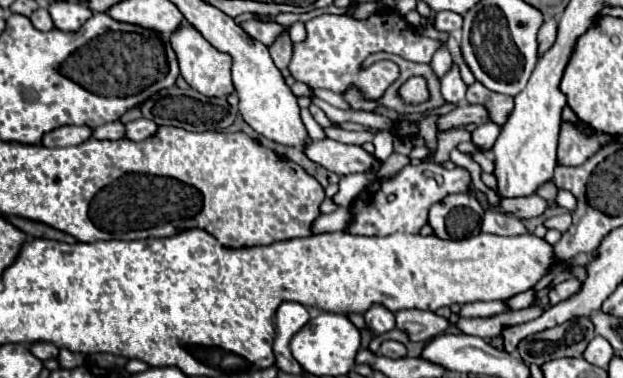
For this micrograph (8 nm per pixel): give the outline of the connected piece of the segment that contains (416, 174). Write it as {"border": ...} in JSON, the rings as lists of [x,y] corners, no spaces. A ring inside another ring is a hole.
{"border":[[[419,163],[407,165],[393,179],[375,179],[353,203],[355,221],[347,227],[353,235],[393,235],[393,233],[419,233],[427,223],[427,211],[433,203],[441,201],[449,193],[465,193],[471,185],[471,175],[463,167],[443,169],[437,163]],[[389,195],[395,199],[389,201]]]}

